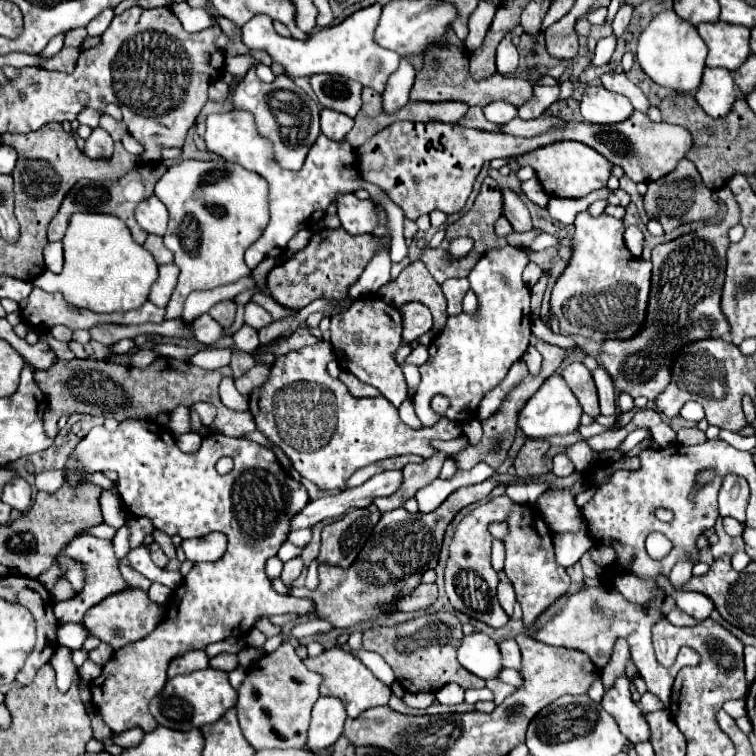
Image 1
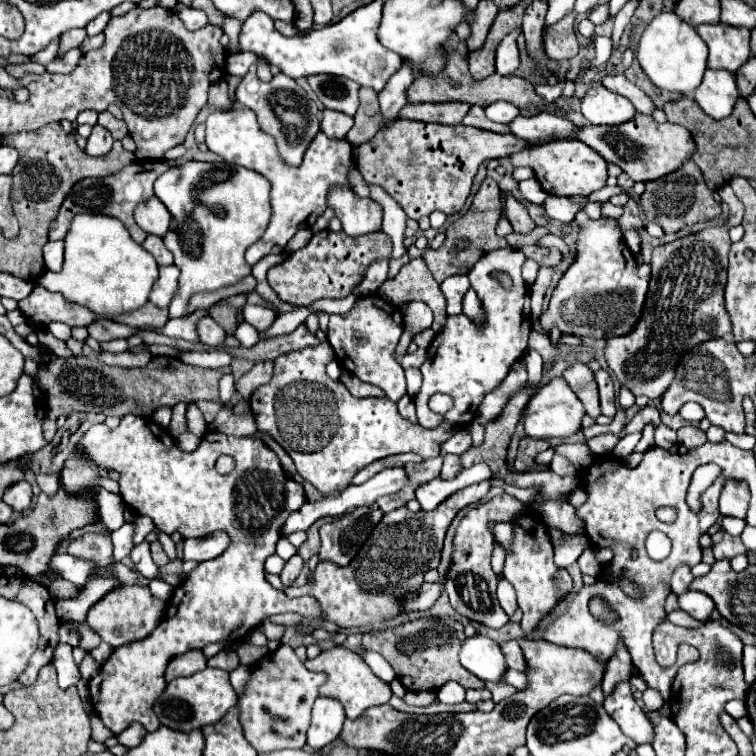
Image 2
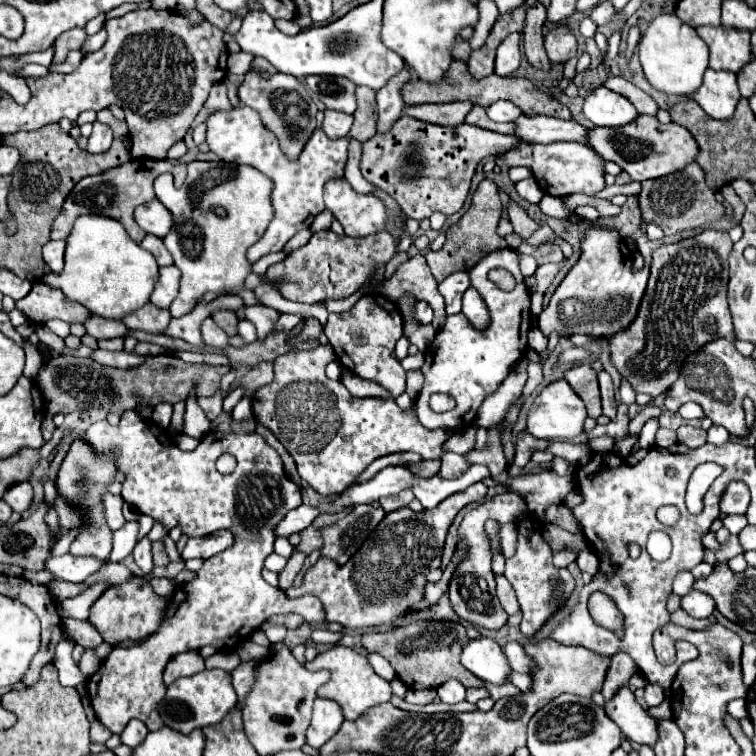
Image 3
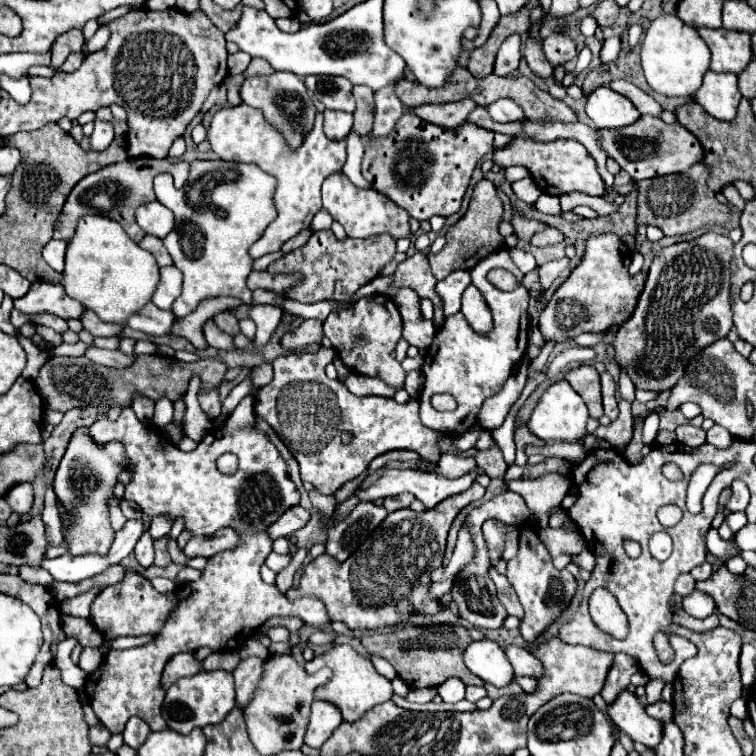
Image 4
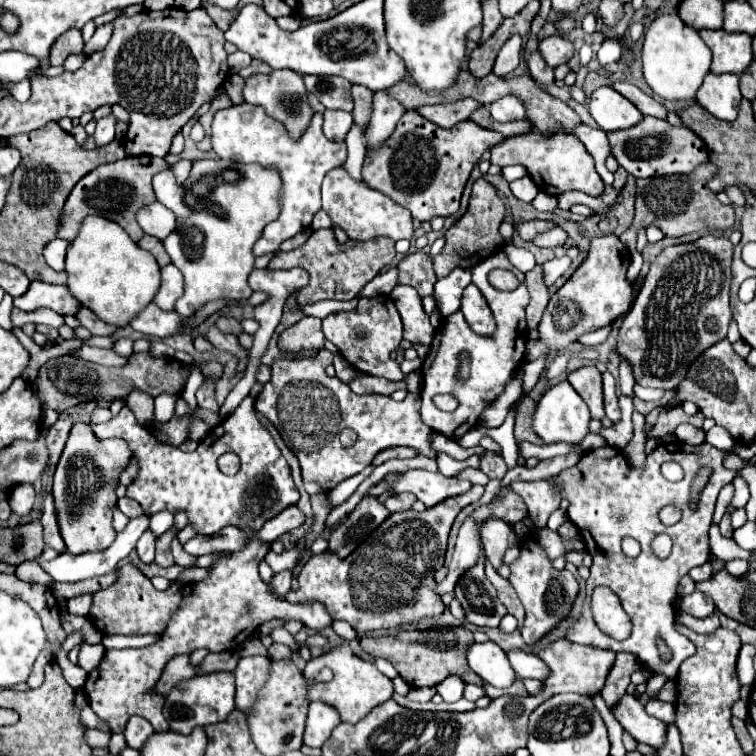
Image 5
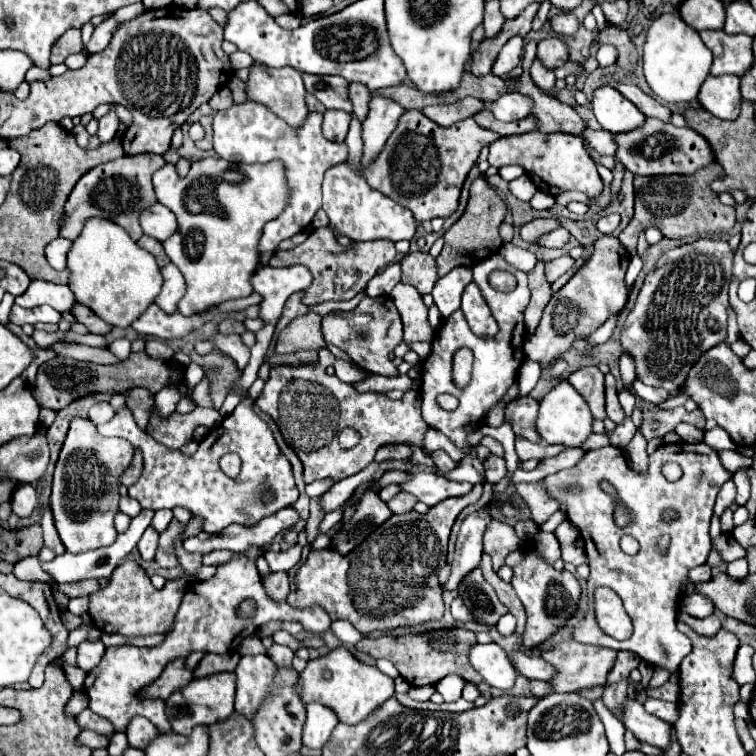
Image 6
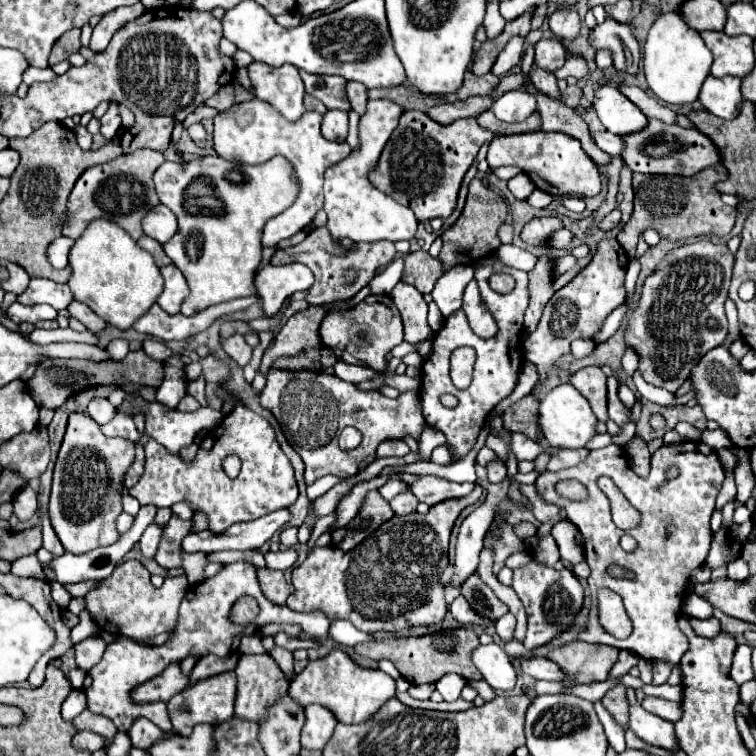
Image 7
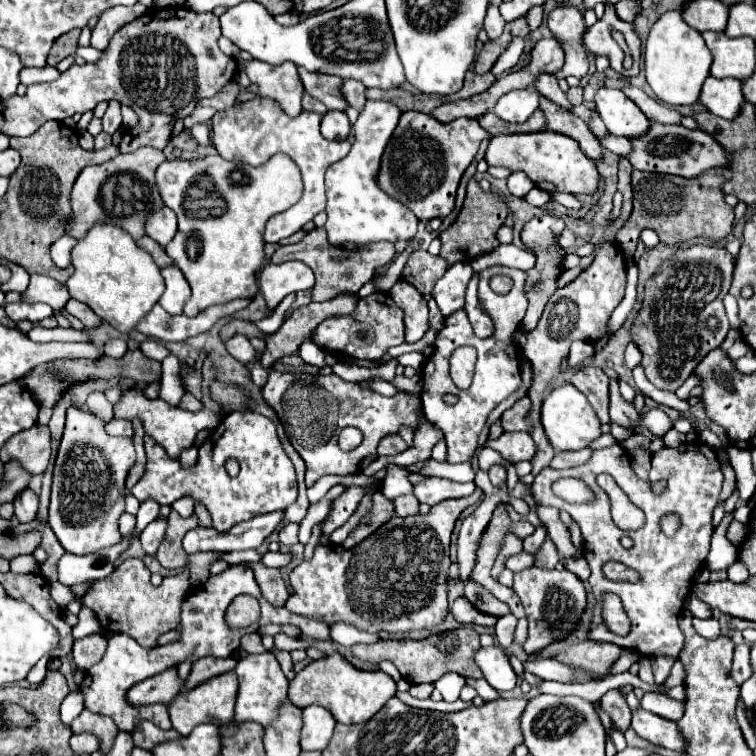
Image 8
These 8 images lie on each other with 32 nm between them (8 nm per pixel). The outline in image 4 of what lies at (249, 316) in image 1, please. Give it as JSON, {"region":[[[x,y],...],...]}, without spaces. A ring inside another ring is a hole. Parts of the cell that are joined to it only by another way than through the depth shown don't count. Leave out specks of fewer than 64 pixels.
{"region":[[[276,304],[252,306],[250,318],[258,324],[258,330],[256,330],[256,336],[254,336],[254,350],[262,352],[262,348],[268,344],[272,332],[276,330],[276,326],[282,320],[282,308],[276,306]]]}

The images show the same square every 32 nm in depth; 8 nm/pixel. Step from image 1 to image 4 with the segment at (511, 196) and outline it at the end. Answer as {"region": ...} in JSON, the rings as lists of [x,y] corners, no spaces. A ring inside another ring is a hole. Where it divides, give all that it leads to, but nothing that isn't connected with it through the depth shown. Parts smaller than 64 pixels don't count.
{"region":[[[512,216],[512,226],[514,226],[514,232],[516,236],[520,236],[520,240],[530,240],[536,232],[544,230],[546,224],[544,222],[538,222],[538,220],[528,220],[528,218],[522,218],[522,216]]]}

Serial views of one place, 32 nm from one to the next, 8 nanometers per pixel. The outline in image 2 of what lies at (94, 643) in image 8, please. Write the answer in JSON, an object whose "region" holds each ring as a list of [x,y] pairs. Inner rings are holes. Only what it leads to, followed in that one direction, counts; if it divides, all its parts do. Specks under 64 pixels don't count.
{"region":[[[86,652],[84,660],[82,660],[82,664],[80,664],[80,674],[82,674],[82,678],[84,678],[84,680],[90,680],[94,674],[98,674],[98,670],[100,670],[100,664],[92,658],[90,652]]]}

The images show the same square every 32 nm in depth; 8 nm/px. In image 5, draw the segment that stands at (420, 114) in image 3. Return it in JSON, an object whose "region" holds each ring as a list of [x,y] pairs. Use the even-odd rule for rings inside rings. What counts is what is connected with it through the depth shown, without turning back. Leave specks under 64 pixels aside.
{"region":[[[464,98],[464,100],[452,102],[452,104],[424,106],[424,108],[420,108],[418,112],[420,112],[426,120],[430,120],[430,122],[434,122],[434,124],[438,124],[438,126],[442,126],[442,128],[450,128],[450,126],[454,126],[454,124],[458,124],[458,122],[470,118],[470,114],[472,114],[476,108],[480,108],[480,104],[476,104],[476,100]]]}

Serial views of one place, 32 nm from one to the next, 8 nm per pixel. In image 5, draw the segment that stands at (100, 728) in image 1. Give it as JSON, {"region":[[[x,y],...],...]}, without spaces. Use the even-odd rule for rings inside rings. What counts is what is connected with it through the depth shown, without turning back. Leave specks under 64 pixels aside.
{"region":[[[86,730],[84,740],[88,742],[90,748],[106,748],[110,742],[110,732],[100,732],[100,730]]]}

